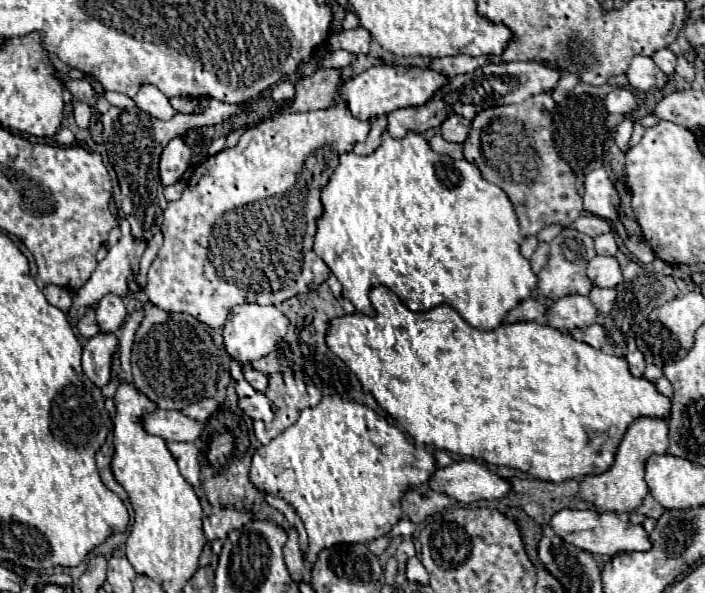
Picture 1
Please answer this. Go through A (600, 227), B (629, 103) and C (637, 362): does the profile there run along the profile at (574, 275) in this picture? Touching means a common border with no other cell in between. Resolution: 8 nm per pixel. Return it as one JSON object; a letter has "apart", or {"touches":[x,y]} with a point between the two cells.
{"A":{"touches":[582,233]},"B":"apart","C":"apart"}

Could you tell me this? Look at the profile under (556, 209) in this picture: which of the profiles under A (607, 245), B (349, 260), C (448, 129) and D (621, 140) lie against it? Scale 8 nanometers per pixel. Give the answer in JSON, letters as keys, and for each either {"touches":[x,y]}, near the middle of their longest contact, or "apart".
{"A":"apart","B":{"touches":[501,189]},"C":{"touches":[468,133]},"D":"apart"}

